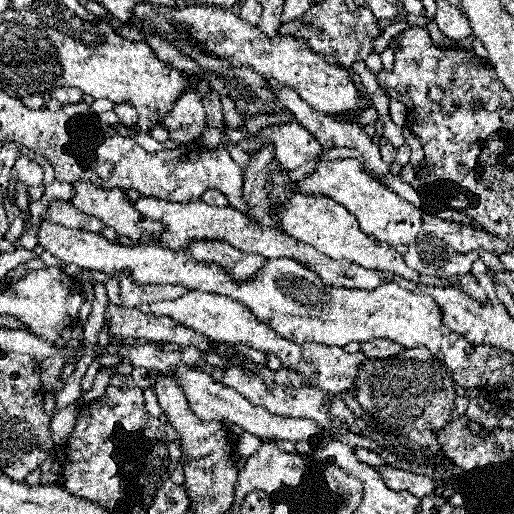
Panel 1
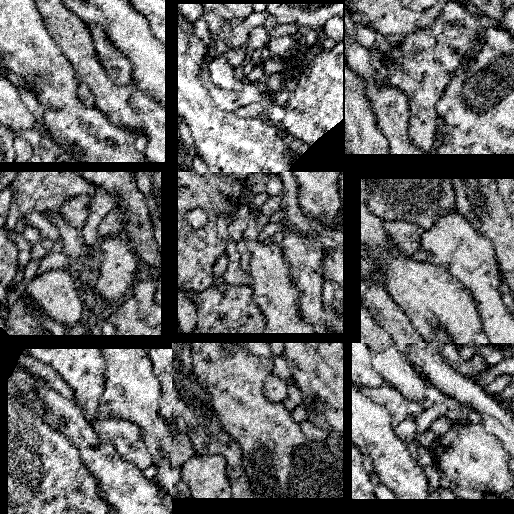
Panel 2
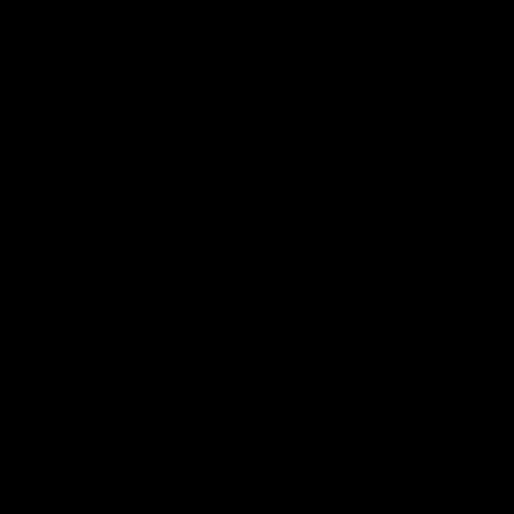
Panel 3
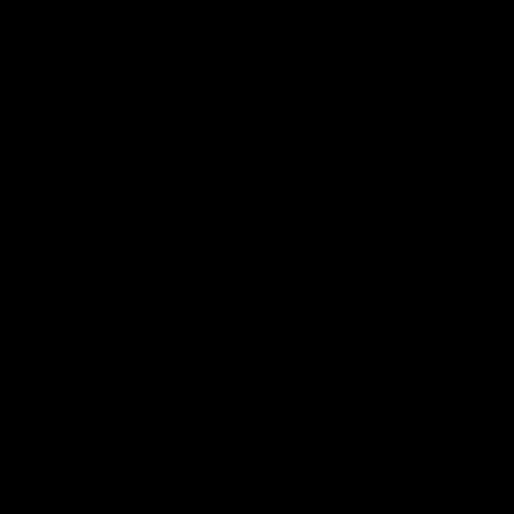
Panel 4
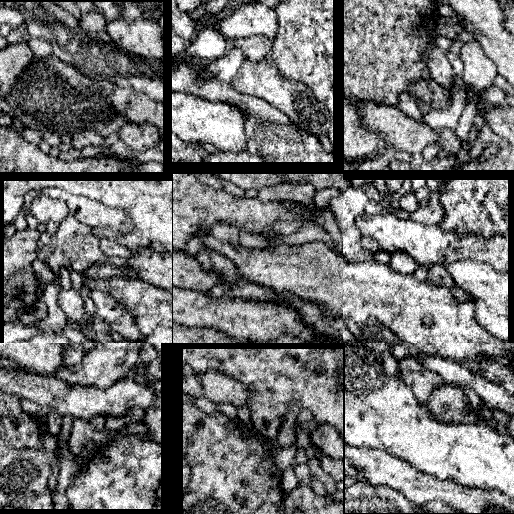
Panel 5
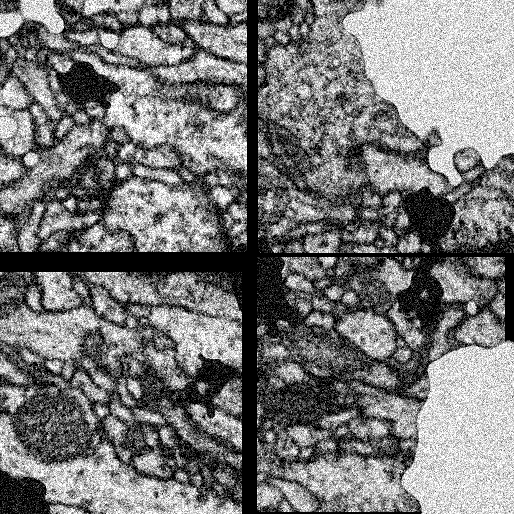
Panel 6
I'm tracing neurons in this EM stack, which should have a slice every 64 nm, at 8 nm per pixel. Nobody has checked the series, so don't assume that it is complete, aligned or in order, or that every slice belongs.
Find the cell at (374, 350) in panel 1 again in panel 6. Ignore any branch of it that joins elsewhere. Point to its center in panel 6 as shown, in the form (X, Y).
(129, 440)

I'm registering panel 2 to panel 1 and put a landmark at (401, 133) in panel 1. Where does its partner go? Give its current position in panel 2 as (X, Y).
(249, 206)

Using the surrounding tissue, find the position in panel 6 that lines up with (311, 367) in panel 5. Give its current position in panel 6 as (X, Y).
(0, 416)

